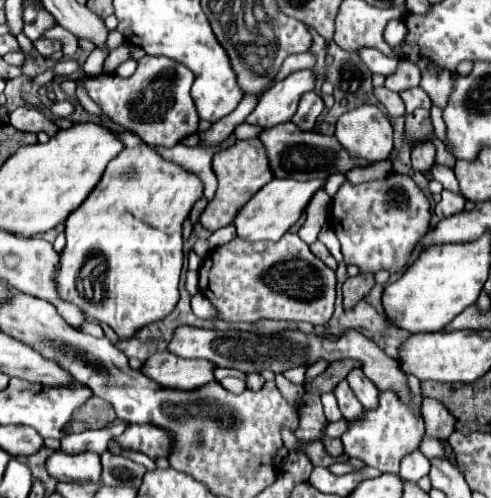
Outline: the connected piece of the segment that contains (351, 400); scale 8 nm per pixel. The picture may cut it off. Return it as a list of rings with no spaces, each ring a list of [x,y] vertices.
[[[342,380],[342,382],[334,388],[334,394],[336,394],[336,398],[338,398],[338,406],[340,406],[342,416],[344,416],[346,420],[362,418],[364,408],[362,408],[362,404],[358,402],[358,398],[354,396],[354,392],[350,390],[350,386],[348,386],[346,380]]]

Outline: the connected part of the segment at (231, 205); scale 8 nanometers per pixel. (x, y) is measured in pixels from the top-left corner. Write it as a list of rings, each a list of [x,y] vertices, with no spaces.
[[[236,140],[234,146],[220,150],[214,154],[212,158],[212,170],[218,178],[218,190],[212,198],[212,202],[208,202],[208,206],[202,210],[198,224],[202,224],[206,230],[214,232],[218,228],[228,226],[236,212],[264,186],[272,180],[272,172],[266,160],[266,152],[264,146],[258,140]]]

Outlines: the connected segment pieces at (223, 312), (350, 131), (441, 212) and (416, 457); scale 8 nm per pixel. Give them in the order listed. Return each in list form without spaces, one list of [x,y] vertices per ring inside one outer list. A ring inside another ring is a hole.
[[[286,232],[278,242],[244,242],[234,238],[232,242],[214,248],[202,262],[200,268],[200,292],[218,308],[220,318],[226,322],[258,322],[262,318],[270,320],[302,320],[312,324],[326,324],[334,312],[336,300],[336,274],[316,258],[308,244],[304,244],[298,234]]]
[[[360,106],[346,114],[342,114],[336,122],[336,134],[338,142],[348,150],[350,158],[366,160],[368,164],[386,160],[392,152],[392,124],[386,114],[382,114],[376,106]]]
[[[442,190],[442,200],[436,204],[434,212],[436,212],[438,218],[446,218],[446,216],[452,216],[452,214],[460,212],[464,208],[464,204],[466,204],[466,200],[462,196],[452,194],[448,190]]]
[[[414,450],[412,454],[408,454],[408,456],[402,460],[402,464],[400,464],[400,472],[398,472],[398,474],[400,474],[404,480],[418,482],[422,476],[428,474],[428,470],[430,470],[430,462],[428,462],[428,458],[426,458],[422,452]]]

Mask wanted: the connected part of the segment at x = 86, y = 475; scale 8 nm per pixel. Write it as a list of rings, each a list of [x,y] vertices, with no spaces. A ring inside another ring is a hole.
[[[56,450],[46,462],[46,468],[58,482],[100,482],[102,460],[100,454],[94,452],[70,456],[62,450]]]

